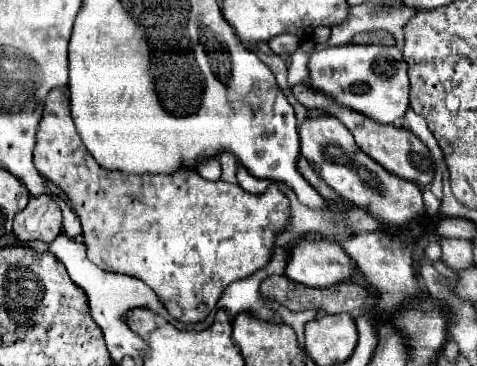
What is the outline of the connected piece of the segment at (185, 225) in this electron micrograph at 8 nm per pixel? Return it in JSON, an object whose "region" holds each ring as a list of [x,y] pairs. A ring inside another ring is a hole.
{"region":[[[52,89],[46,97],[44,115],[36,133],[34,165],[38,173],[58,185],[82,223],[88,259],[106,271],[138,277],[154,289],[168,313],[180,323],[200,323],[216,307],[224,289],[266,267],[274,255],[274,241],[290,221],[290,199],[278,183],[262,195],[250,195],[234,183],[222,179],[208,181],[182,167],[176,175],[122,175],[122,171],[102,171],[78,139],[78,129],[70,119],[70,97],[66,89]]]}

